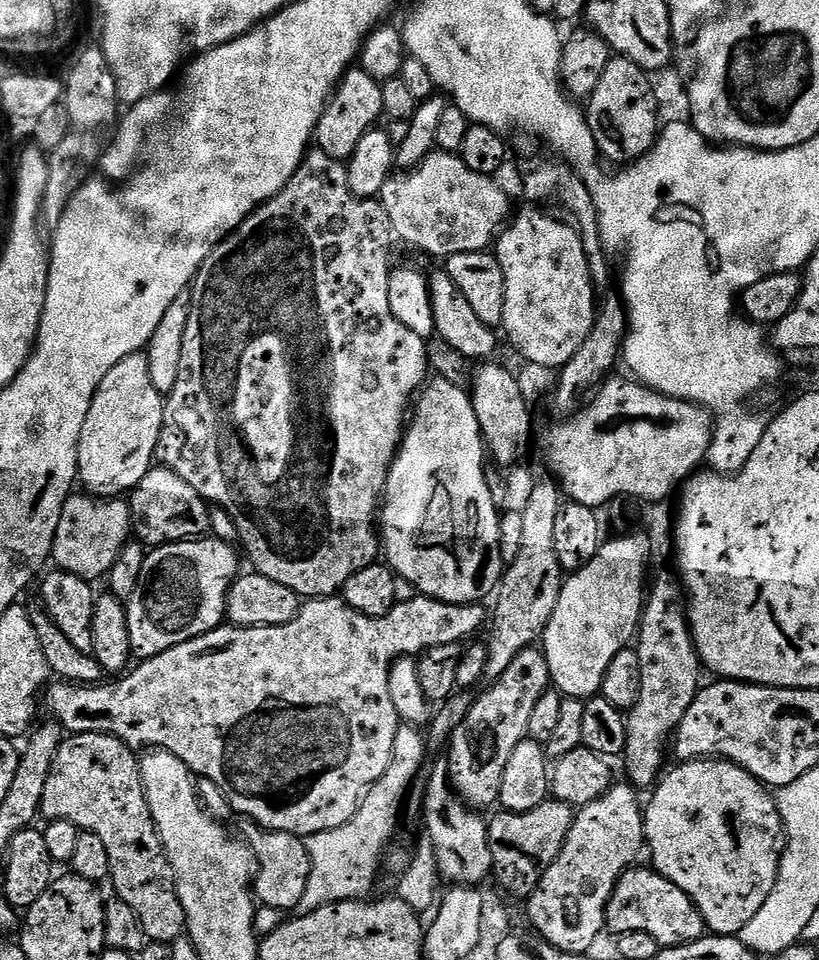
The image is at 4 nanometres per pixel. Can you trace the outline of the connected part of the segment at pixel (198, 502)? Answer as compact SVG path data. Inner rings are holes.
M154 466L138 482L138 486L130 493L130 507L132 509L132 532L135 539L145 546L159 546L161 544L177 544L179 540L194 540L204 538L210 532L210 505L203 500L174 470L163 466Z

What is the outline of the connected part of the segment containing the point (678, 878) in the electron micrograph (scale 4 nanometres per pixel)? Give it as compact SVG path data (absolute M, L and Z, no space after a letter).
M705 758L702 760L680 762L675 766L677 768L672 773L669 771L657 783L654 791L651 793L651 796L653 795L652 801L649 804L647 801L644 808L644 838L647 851L649 853L652 851L651 867L655 871L662 873L670 882L674 882L674 886L678 886L678 890L682 890L692 899L694 906L698 906L698 910L704 919L705 929L709 933L717 936L739 936L742 926L746 926L746 922L750 922L750 918L754 918L754 914L758 914L758 910L762 910L762 906L766 903L770 890L774 890L774 882L778 878L780 858L784 854L786 837L784 834L784 823L776 805L775 795L765 785L761 784L759 780L755 780L747 770L740 767L739 764L732 763L731 760Z

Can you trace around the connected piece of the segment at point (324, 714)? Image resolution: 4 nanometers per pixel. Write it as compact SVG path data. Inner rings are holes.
M417 594L414 598L410 598L410 602L402 602L392 607L390 611L384 616L367 616L366 614L358 614L348 603L342 598L312 598L307 601L301 607L300 613L293 618L288 624L282 626L266 626L265 628L237 628L235 626L221 626L214 629L212 632L202 634L198 638L193 640L187 640L182 642L178 646L174 646L170 650L166 650L162 654L157 656L151 656L148 660L140 660L127 674L121 675L117 684L108 684L109 682L101 682L95 686L73 686L67 682L56 682L47 689L48 692L48 712L53 721L59 724L64 729L65 733L75 734L81 732L82 734L90 734L91 732L97 732L98 734L106 734L107 736L113 736L118 738L124 744L127 744L129 748L133 750L140 750L143 744L149 744L147 747L152 750L163 750L174 754L174 758L178 758L183 762L189 770L195 774L199 779L209 779L210 782L214 782L214 785L218 786L222 794L228 800L229 806L232 808L233 813L246 816L251 823L261 826L264 829L270 831L282 831L286 834L292 834L301 838L307 838L318 834L322 830L334 830L338 826L342 826L346 822L350 822L354 818L354 814L358 810L361 800L364 799L365 794L368 793L368 788L374 782L378 782L378 778L382 778L382 774L386 774L386 766L390 766L392 761L392 755L394 754L394 738L398 734L398 730L402 726L402 721L398 718L398 710L394 710L394 702L390 702L390 694L388 693L388 672L392 669L392 663L398 658L403 656L419 657L421 652L430 650L434 646L446 646L447 644L458 644L461 642L468 642L473 639L472 636L480 627L485 627L486 624L486 612L484 616L483 603L477 602L474 604L451 604L450 602L442 602L441 600L435 600L433 596L425 596L423 594Z

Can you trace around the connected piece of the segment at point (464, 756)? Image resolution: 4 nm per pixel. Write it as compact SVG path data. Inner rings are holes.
M533 646L522 650L522 654L510 662L506 674L491 681L487 685L489 688L473 699L470 714L466 714L446 745L446 763L452 787L469 808L485 810L499 801L510 754L514 754L514 746L527 737L530 714L538 698L549 691L551 684L552 675L543 647Z

